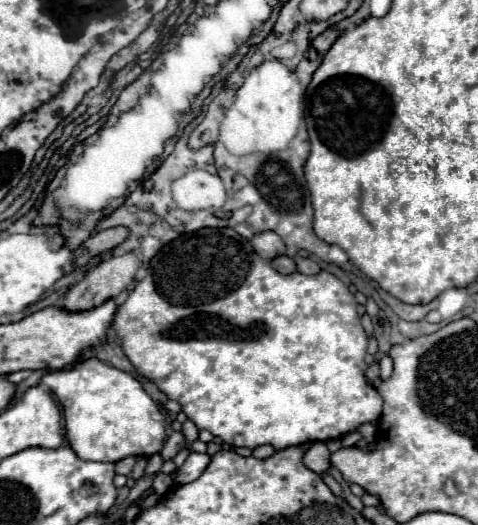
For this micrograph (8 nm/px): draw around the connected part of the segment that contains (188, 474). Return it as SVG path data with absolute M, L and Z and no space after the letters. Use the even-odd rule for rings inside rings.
M191 452L189 458L185 460L185 464L179 468L177 472L177 478L175 478L175 484L187 484L187 482L193 482L197 480L203 470L207 468L209 464L209 454L197 454L197 452Z

